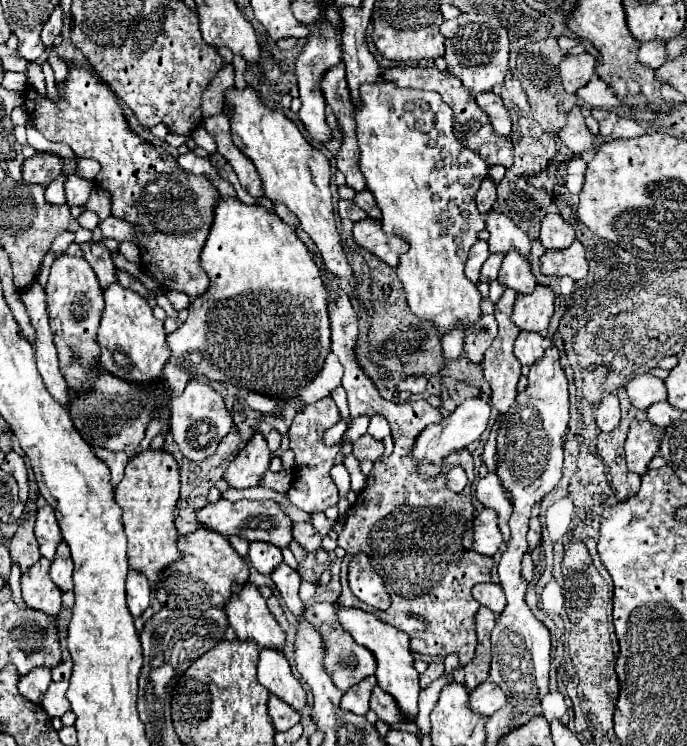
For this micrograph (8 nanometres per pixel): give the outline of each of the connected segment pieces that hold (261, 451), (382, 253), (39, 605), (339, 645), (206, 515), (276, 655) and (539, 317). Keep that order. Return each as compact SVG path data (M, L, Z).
M256 430L250 442L240 450L240 454L226 468L224 480L232 488L256 486L264 476L268 464L270 464L270 450L266 438L260 430Z
M364 218L354 224L352 234L354 234L354 240L358 246L376 254L378 258L382 258L390 266L398 266L400 254L404 254L408 250L408 242L404 242L396 234L382 232L380 220Z
M40 558L38 564L22 574L22 598L30 608L48 616L58 616L62 610L62 592L48 576L48 568L50 560Z
M314 604L310 608L306 608L304 618L320 632L322 636L322 644L324 644L324 670L328 672L328 676L332 678L334 686L342 692L346 692L348 688L352 688L352 684L358 684L360 680L364 680L366 676L372 676L376 672L376 660L372 656L372 652L364 646L358 646L352 636L340 626L334 606L332 604Z
M220 498L218 502L214 504L208 504L204 506L200 512L198 512L198 520L216 530L218 534L222 536L242 536L246 540L264 540L264 542L270 542L278 548L284 548L292 542L292 520L284 514L284 510L280 508L278 502L274 500L238 500L238 502L230 502L230 500L224 500Z
M260 648L258 662L258 682L274 696L290 704L294 710L300 710L306 700L302 684L294 678L286 654L276 648Z
M538 284L534 292L516 296L512 322L522 330L544 332L554 314L554 292L550 286Z

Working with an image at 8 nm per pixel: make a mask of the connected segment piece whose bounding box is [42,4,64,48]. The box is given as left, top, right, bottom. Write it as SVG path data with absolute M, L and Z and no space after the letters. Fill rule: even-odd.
M58 4L58 6L54 8L50 20L44 24L44 30L42 30L42 42L44 42L46 48L48 48L48 46L54 42L54 38L62 32L62 24L64 24L64 12L62 12L62 6Z

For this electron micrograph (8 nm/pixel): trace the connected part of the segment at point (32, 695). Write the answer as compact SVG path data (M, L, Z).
M40 666L40 668L34 668L32 672L28 672L26 676L22 676L18 688L20 688L20 694L24 698L28 698L30 702L40 702L44 698L44 692L50 682L52 682L50 670Z

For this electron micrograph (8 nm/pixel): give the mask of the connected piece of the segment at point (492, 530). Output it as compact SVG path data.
M484 508L474 520L474 550L486 556L494 556L502 546L502 534L498 528L498 514Z

